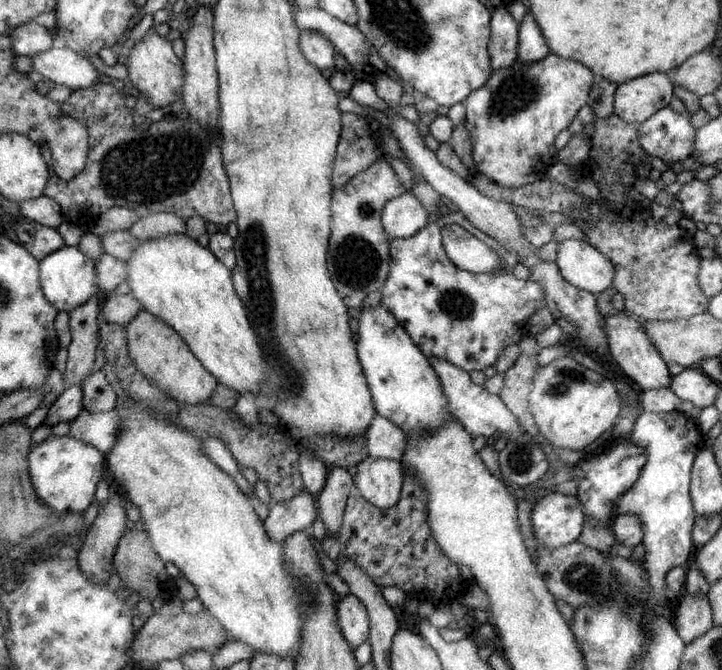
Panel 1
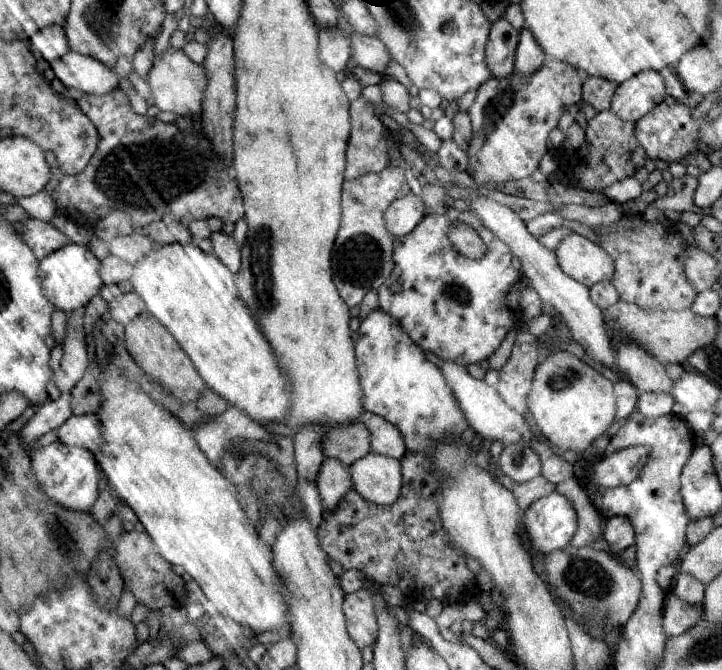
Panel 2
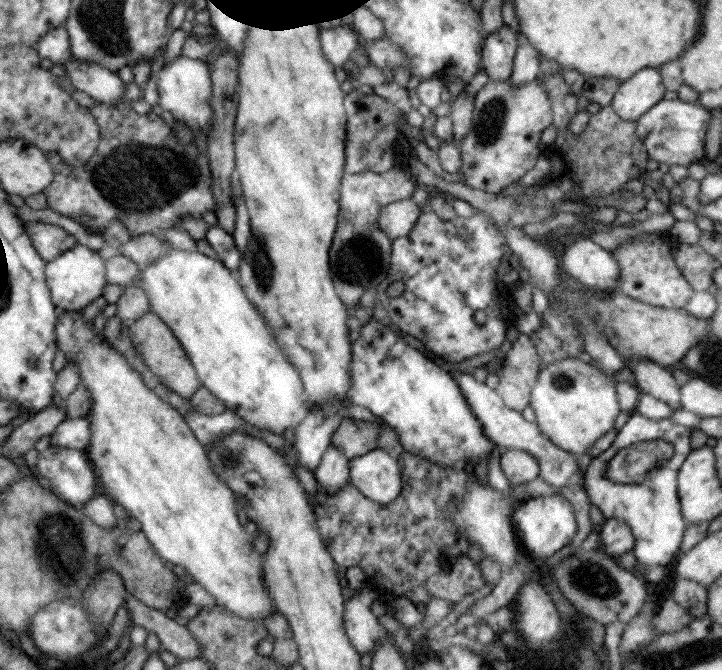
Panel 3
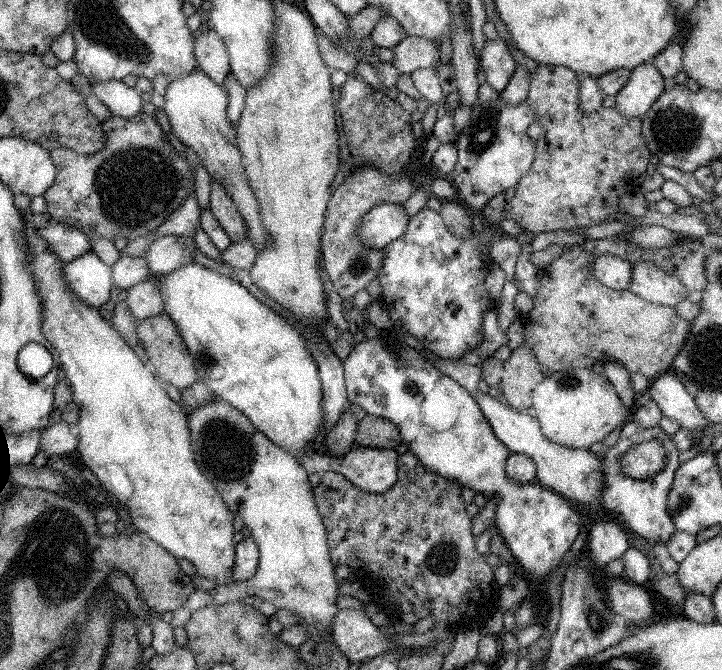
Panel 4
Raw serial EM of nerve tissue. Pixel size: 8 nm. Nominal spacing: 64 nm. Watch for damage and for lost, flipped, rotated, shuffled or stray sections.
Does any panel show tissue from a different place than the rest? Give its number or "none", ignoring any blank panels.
none

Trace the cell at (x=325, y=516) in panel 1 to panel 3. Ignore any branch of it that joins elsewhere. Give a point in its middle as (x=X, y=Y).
(x=333, y=474)

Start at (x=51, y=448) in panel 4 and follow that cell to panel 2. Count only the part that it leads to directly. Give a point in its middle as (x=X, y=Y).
(x=84, y=432)

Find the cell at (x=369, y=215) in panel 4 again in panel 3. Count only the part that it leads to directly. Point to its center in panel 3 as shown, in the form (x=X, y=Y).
(x=397, y=220)

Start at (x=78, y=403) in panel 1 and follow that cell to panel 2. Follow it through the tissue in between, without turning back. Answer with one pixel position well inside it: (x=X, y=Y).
(x=52, y=415)

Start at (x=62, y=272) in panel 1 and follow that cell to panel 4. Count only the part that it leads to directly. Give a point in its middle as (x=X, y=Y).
(x=90, y=277)

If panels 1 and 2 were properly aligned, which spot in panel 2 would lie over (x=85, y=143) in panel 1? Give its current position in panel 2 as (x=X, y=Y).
(x=90, y=143)

